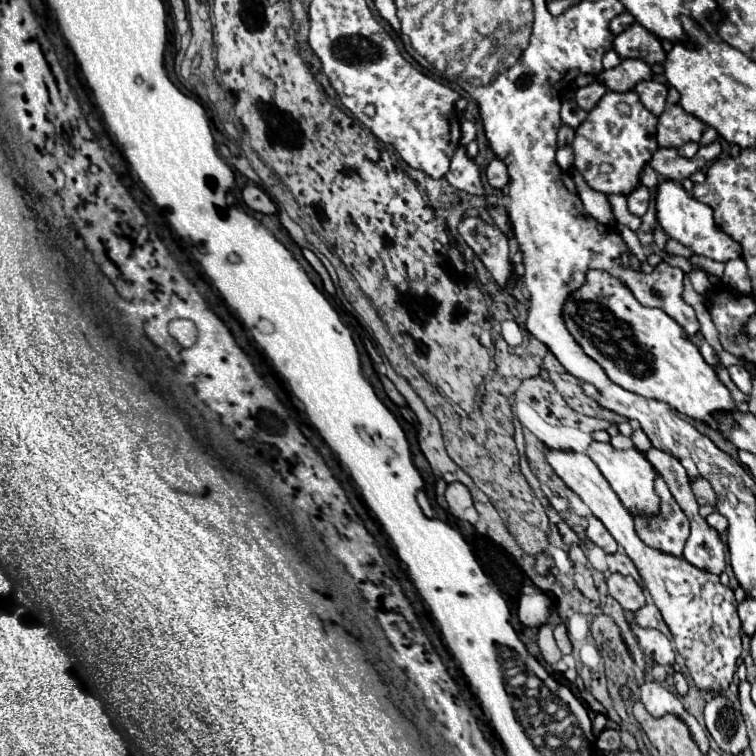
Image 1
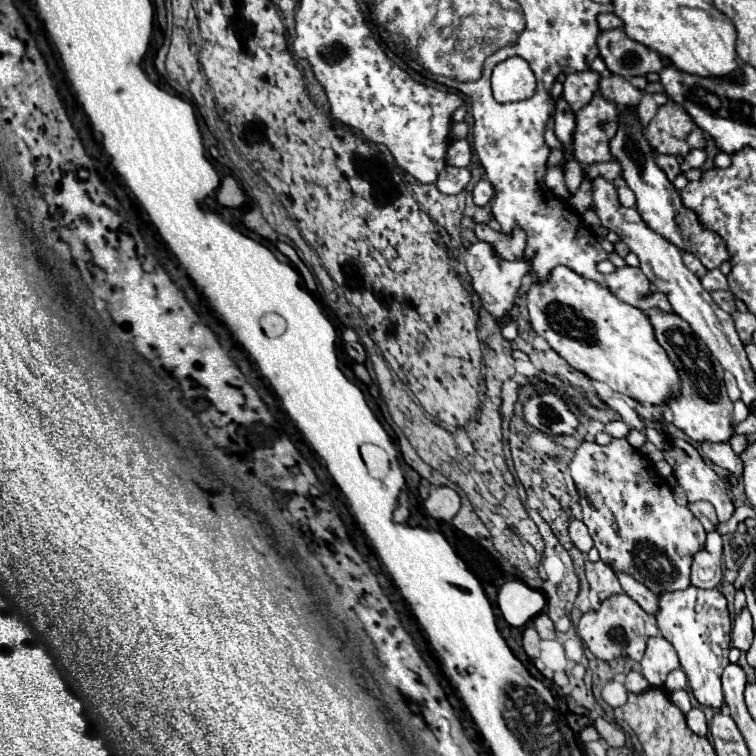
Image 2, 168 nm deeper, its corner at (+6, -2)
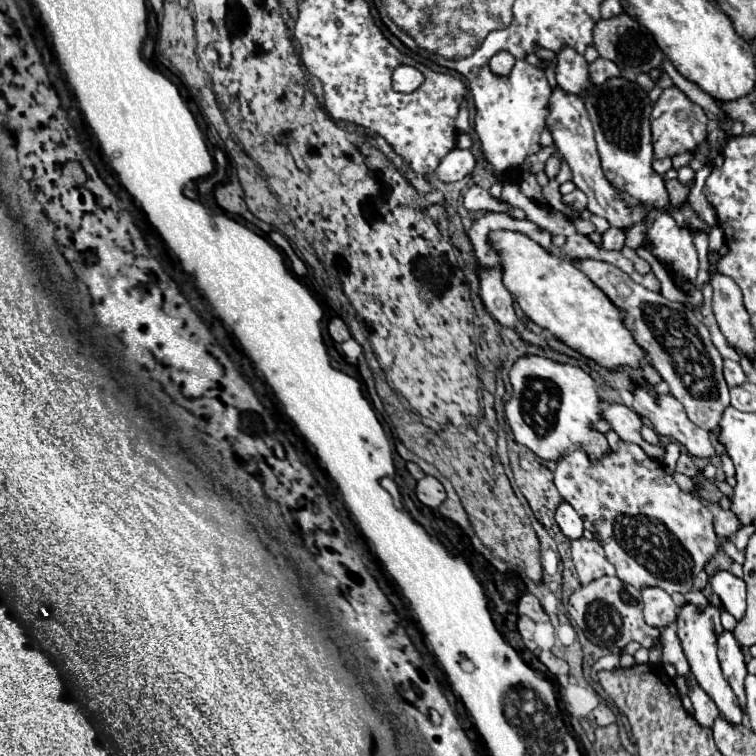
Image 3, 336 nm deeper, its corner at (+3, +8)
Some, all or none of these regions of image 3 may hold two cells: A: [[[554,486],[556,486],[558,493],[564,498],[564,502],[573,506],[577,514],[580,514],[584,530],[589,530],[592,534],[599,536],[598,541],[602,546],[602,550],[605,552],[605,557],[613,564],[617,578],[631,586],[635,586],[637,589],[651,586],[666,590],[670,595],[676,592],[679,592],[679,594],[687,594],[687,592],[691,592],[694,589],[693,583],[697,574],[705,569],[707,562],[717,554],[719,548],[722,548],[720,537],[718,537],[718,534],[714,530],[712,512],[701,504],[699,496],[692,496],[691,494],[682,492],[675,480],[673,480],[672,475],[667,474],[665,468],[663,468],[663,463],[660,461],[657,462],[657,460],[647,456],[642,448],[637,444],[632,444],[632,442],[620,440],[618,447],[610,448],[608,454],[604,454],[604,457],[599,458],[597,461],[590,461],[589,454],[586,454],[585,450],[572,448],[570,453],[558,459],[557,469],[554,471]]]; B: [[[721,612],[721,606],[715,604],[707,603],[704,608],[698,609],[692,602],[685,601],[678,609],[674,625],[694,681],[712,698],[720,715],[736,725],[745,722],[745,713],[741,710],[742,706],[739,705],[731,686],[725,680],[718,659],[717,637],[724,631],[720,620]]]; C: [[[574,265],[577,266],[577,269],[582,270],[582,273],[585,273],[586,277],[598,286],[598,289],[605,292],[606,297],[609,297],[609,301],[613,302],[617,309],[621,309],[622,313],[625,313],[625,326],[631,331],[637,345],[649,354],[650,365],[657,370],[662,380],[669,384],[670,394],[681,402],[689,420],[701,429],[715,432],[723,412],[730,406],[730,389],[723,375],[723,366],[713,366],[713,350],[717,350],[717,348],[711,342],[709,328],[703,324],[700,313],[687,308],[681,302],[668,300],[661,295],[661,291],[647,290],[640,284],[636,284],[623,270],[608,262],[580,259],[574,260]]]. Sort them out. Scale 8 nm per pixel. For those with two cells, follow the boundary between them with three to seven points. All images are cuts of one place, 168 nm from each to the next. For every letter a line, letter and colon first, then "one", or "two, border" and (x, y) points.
A: one
B: one
C: one

